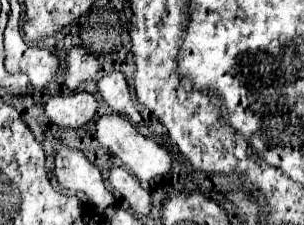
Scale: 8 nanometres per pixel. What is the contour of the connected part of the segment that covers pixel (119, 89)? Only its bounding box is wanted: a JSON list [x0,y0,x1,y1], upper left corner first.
[96,70,142,124]

